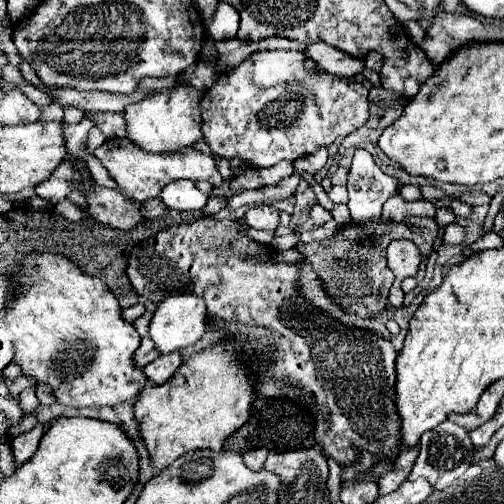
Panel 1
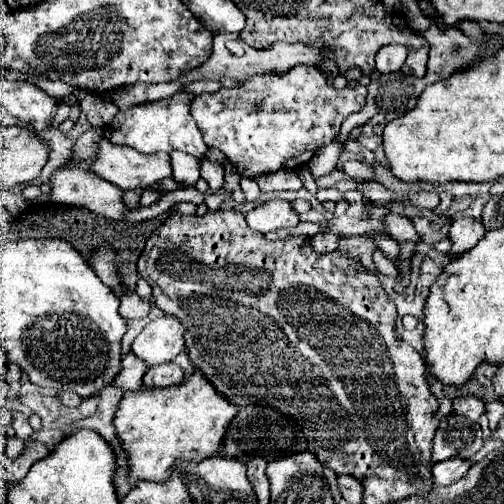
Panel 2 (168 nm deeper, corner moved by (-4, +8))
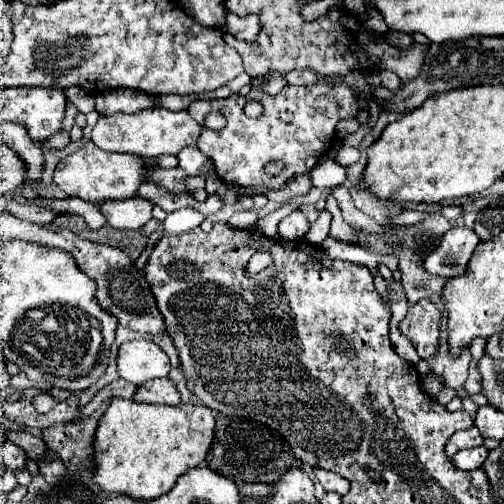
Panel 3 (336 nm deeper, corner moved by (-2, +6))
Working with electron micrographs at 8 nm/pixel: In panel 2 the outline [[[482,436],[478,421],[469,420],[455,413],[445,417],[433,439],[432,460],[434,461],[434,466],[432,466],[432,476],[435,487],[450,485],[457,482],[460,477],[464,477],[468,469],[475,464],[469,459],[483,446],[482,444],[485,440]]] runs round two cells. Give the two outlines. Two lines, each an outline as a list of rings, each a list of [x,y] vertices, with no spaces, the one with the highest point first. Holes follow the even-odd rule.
[[[451,413],[434,436],[432,460],[435,463],[454,457],[470,459],[482,448],[482,436],[478,421]]]
[[[459,457],[449,458],[442,462],[435,462],[434,466],[432,466],[435,487],[447,486],[457,482],[460,477],[464,477],[468,469],[474,464],[472,460]]]

